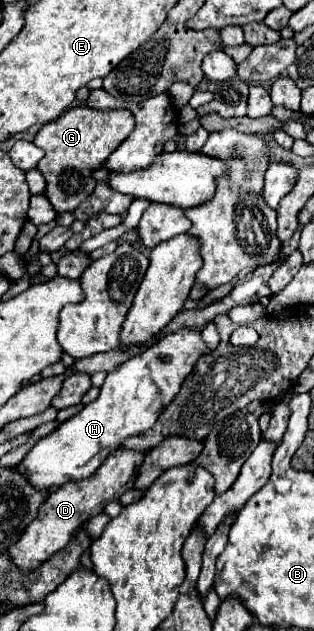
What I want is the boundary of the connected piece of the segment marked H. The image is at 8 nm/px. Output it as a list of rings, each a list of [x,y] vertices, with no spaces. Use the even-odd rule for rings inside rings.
[[[181,327],[163,335],[153,347],[137,353],[111,371],[97,401],[85,405],[81,413],[61,423],[51,435],[39,439],[19,465],[19,471],[23,471],[23,475],[27,473],[31,485],[41,491],[55,491],[63,483],[91,477],[105,457],[121,447],[123,439],[145,433],[153,427],[155,419],[175,399],[183,381],[191,375],[195,363],[209,351],[211,349],[201,339],[201,329]]]

